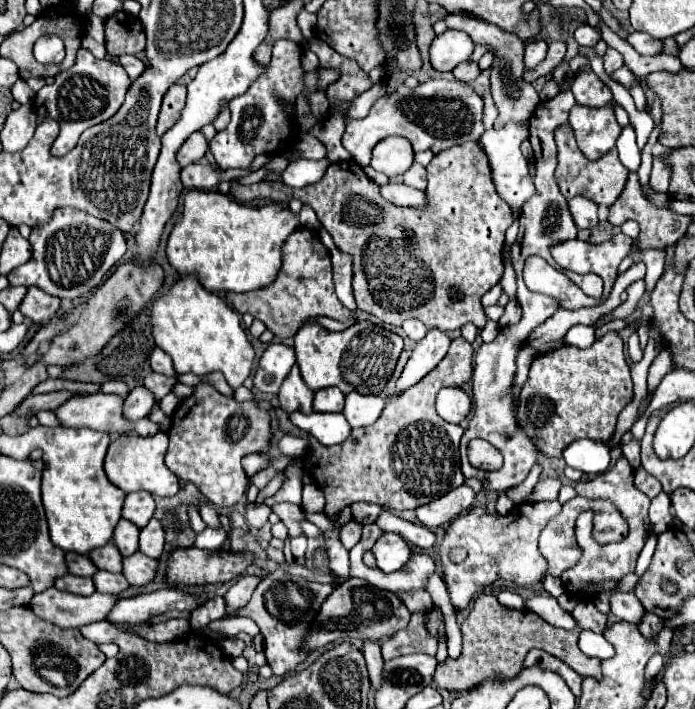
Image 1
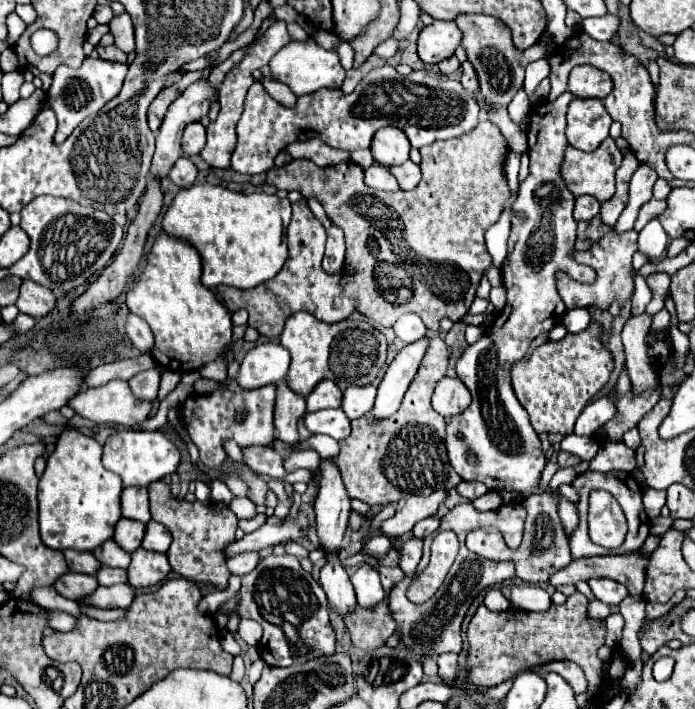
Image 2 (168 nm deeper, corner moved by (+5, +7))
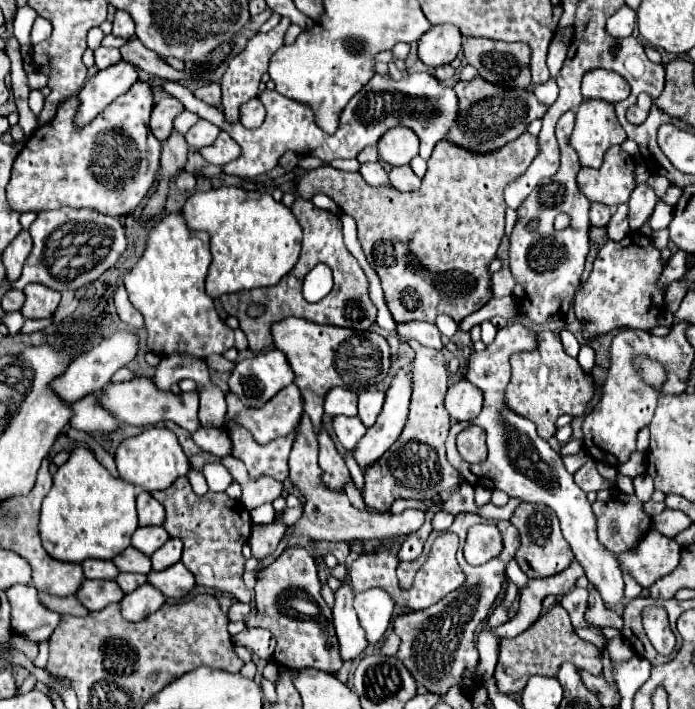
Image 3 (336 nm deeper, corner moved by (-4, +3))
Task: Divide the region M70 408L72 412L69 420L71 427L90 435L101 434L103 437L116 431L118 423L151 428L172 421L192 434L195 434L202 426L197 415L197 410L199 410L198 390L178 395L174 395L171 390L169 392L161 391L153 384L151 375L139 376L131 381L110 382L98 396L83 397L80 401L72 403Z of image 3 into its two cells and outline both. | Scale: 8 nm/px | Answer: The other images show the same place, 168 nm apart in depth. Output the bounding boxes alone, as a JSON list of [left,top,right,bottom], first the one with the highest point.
[[96,375,202,434],[69,395,118,437]]

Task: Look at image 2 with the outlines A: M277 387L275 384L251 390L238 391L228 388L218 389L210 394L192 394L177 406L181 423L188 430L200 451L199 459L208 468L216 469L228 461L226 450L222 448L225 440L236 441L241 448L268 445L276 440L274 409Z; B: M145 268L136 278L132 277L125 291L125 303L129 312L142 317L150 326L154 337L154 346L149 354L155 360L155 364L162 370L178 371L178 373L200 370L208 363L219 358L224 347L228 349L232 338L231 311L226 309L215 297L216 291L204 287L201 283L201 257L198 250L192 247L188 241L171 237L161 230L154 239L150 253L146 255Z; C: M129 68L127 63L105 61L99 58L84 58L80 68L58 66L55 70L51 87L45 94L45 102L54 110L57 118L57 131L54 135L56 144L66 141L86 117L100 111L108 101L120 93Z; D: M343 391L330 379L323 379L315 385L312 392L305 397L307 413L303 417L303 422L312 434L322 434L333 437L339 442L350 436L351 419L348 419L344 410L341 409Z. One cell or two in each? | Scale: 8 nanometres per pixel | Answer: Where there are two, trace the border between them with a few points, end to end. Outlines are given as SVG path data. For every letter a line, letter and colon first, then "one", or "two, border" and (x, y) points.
A: one
B: one
C: one
D: two, border (340, 407), (321, 408), (307, 412)

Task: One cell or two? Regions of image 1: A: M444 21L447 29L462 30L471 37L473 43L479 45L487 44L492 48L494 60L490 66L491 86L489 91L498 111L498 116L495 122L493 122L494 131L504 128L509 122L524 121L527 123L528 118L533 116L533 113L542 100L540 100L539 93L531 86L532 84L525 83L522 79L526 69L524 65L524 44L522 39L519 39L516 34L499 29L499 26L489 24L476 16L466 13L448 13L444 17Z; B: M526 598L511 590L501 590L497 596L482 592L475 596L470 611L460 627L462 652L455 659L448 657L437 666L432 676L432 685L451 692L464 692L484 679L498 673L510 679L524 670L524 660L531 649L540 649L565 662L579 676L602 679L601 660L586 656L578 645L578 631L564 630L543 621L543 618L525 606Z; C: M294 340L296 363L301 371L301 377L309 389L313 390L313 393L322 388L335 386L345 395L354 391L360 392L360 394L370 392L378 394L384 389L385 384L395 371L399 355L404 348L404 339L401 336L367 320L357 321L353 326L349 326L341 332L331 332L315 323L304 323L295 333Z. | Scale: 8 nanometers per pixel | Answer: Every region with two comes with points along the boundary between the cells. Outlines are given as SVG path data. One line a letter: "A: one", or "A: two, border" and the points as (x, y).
A: one
B: two, border (496, 596), (497, 600), (506, 607), (515, 609), (525, 607)
C: one

